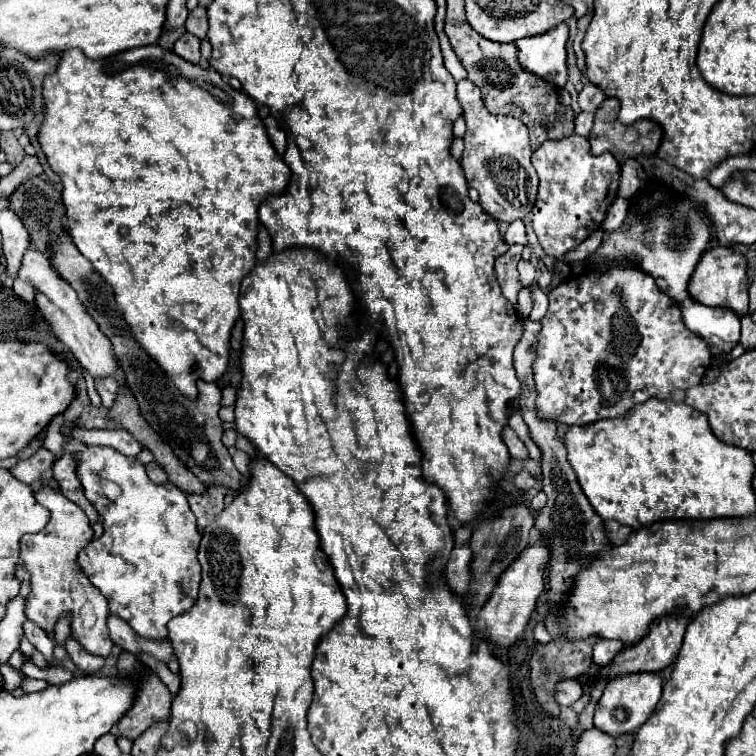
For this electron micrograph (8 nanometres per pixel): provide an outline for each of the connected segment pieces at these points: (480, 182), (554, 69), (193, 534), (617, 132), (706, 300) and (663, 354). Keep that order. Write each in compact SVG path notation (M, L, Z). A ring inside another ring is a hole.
M467 79L457 83L457 99L467 121L461 167L465 169L467 183L479 191L479 205L499 221L523 219L531 213L537 195L537 173L531 165L533 151L529 145L529 129L517 117L487 113L479 89Z
M561 23L547 33L519 39L515 41L519 47L519 61L527 71L535 71L555 87L563 87L567 83L567 39L567 23Z
M85 447L77 453L77 459L77 473L85 489L85 497L95 505L105 529L99 539L79 551L79 565L89 581L103 593L113 615L127 621L135 633L145 639L167 639L167 623L193 607L201 583L201 565L197 561L201 535L185 493L171 483L151 483L145 473L145 465L141 465L135 457L125 457L109 447Z
M605 99L601 103L601 107L597 109L595 113L595 121L593 121L593 129L587 137L589 141L589 151L591 155L599 155L603 151L609 151L611 155L615 155L615 159L619 163L625 163L627 159L637 159L639 155L653 155L661 143L661 127L655 123L655 121L649 121L649 119L643 119L643 121L637 121L633 125L621 125L617 121L617 111L619 111L619 101L617 99Z
M715 245L701 255L701 259L689 279L689 295L695 301L699 301L703 305L711 305L711 307L729 307L739 315L745 315L747 307L749 307L747 287L749 287L747 259L743 259L743 255L731 251L729 247L721 247L721 245Z
M625 259L621 261L621 265L607 267L603 273L589 273L589 275L581 275L581 277L575 277L575 279L569 279L569 281L561 281L555 289L549 291L549 309L543 315L541 325L543 327L541 327L539 335L537 335L539 343L537 343L537 359L535 359L535 383L537 383L537 393L539 393L539 397L537 397L537 413L539 413L539 417L547 417L547 419L553 419L557 423L587 425L587 423L607 419L607 417L621 417L633 405L643 403L643 401L647 401L651 397L669 399L671 391L675 391L675 389L687 391L689 387L699 385L703 375L705 375L705 371L711 365L711 349L709 349L707 341L701 339L699 335L687 331L687 327L683 325L683 319L681 319L679 305L671 297L661 293L661 289L655 285L655 279L649 273L641 271L631 261L625 263Z

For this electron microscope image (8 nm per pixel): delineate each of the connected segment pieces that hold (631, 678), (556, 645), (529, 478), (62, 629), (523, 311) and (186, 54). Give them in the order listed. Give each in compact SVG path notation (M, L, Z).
M631 673L631 675L619 675L617 679L611 679L597 701L595 709L595 727L617 737L621 733L631 733L643 725L645 719L655 711L655 705L661 697L663 679L657 673Z
M591 635L587 639L569 639L569 637L557 637L545 645L537 643L533 657L531 657L531 685L533 691L541 703L541 707L551 713L559 715L559 703L555 701L555 689L565 679L577 679L585 675L593 665L593 647L599 641L599 635Z
M521 471L521 473L515 477L515 485L517 485L519 489L529 491L529 489L533 489L533 487L537 485L537 479L535 479L533 475L529 475L527 471Z
M61 619L59 625L55 625L55 643L63 645L71 635L71 627L69 627L69 619Z
M521 289L519 297L517 297L517 309L519 309L519 317L527 319L533 307L533 299L531 299L531 291L529 289Z
M183 33L177 39L177 43L173 47L173 53L179 55L179 57L183 57L183 59L187 59L187 61L191 61L191 63L199 63L199 59L201 59L199 39L195 35L191 35L191 33Z

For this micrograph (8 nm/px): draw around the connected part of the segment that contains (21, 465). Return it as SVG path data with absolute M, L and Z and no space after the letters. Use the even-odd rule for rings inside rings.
M41 447L41 449L39 449L35 455L31 455L29 459L19 461L19 463L11 469L11 473L13 473L17 479L21 479L23 483L35 485L35 483L39 483L39 481L43 479L43 473L53 467L53 463L55 463L55 455L53 455L51 451L47 451L45 447Z

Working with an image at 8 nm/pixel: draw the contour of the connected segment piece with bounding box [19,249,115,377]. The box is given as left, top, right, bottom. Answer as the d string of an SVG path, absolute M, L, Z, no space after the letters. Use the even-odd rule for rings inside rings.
M29 249L23 257L23 263L19 269L19 279L27 281L29 285L35 287L35 293L37 293L35 303L37 303L41 315L45 317L49 327L53 329L55 337L71 349L71 353L77 357L77 361L85 369L89 369L89 373L93 377L95 375L113 375L115 373L115 359L111 353L109 339L101 333L101 329L97 327L93 317L87 313L87 307L79 301L79 297L75 295L75 289L55 271L49 257L45 257L43 253L39 253L35 249Z

